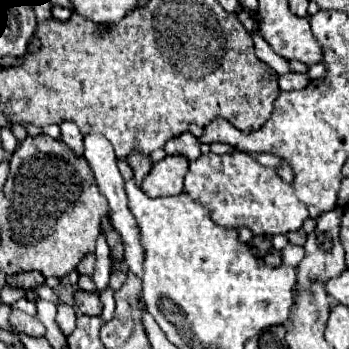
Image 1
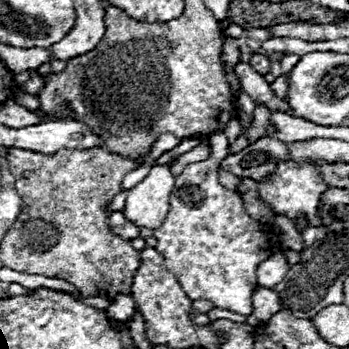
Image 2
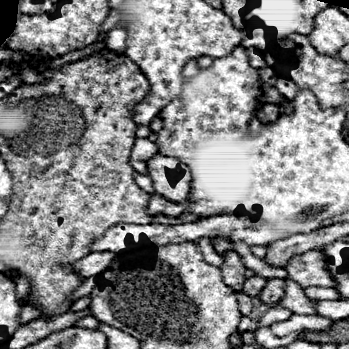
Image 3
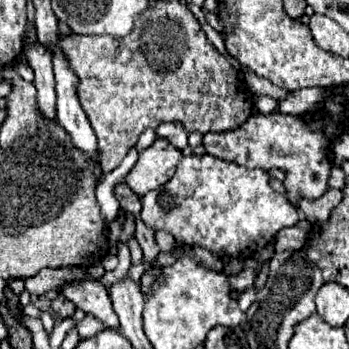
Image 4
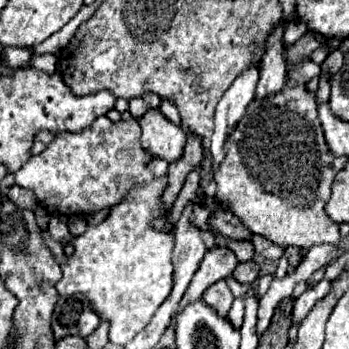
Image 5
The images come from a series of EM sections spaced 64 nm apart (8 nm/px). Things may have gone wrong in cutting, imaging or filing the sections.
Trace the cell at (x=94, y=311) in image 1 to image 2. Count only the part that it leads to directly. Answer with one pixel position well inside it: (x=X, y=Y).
(x=259, y=61)

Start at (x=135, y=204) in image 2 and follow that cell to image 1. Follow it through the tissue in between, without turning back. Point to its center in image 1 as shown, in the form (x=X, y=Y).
(x=166, y=178)

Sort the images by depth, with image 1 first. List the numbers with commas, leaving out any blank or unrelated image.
1, 3, 5, 4, 2

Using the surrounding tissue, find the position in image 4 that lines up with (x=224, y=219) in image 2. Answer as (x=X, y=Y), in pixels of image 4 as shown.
(x=201, y=225)

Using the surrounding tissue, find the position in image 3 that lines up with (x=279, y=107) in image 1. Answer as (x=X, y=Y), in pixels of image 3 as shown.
(x=138, y=54)

